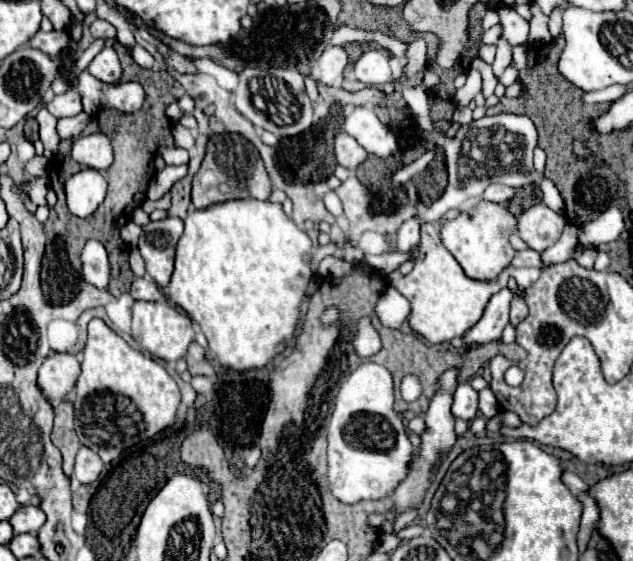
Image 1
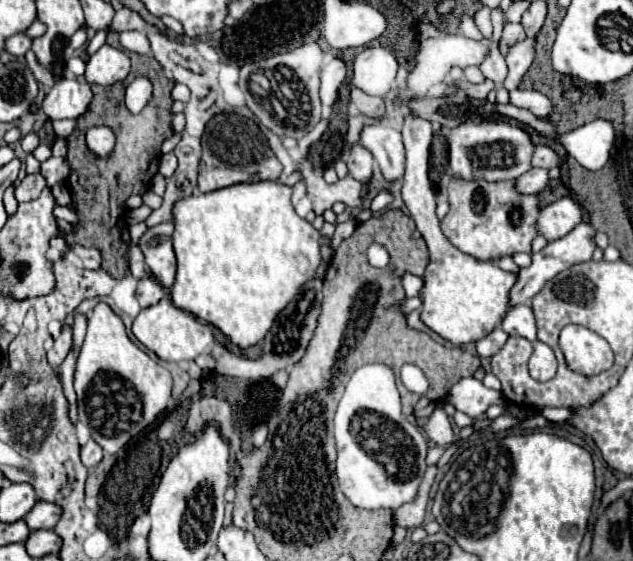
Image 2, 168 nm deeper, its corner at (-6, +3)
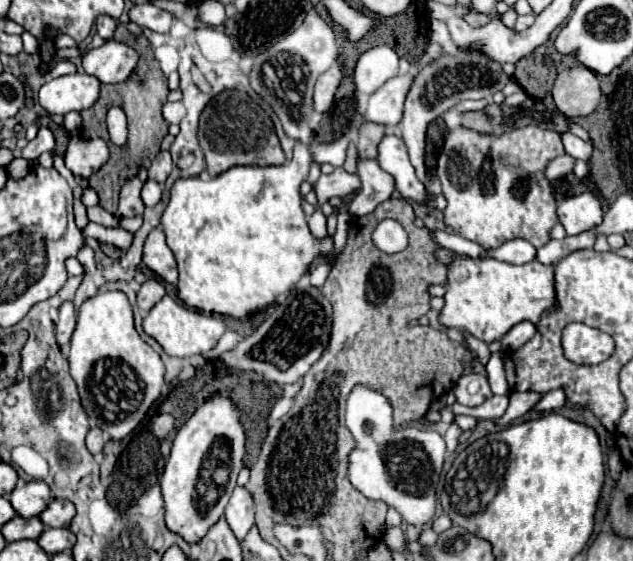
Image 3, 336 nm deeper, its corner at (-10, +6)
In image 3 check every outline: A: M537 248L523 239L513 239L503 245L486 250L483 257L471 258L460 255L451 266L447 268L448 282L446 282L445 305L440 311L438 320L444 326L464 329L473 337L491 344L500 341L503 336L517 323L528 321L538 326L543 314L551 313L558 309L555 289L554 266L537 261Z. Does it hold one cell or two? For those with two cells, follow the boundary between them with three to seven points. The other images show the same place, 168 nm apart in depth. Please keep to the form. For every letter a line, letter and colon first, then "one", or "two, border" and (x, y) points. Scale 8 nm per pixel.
A: two, border (483, 257), (517, 264), (535, 259)

